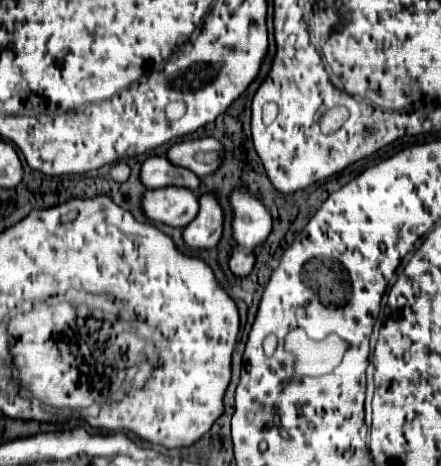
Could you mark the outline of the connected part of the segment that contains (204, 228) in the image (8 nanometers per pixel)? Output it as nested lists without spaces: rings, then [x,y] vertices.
[[[209,194],[199,200],[199,214],[183,228],[183,240],[191,250],[211,250],[221,240],[223,210]]]

